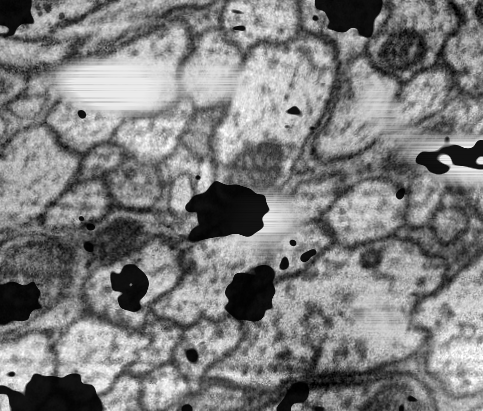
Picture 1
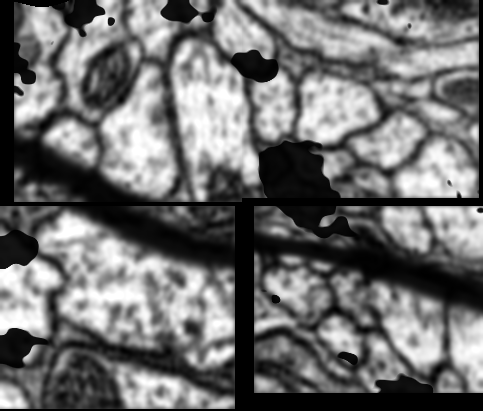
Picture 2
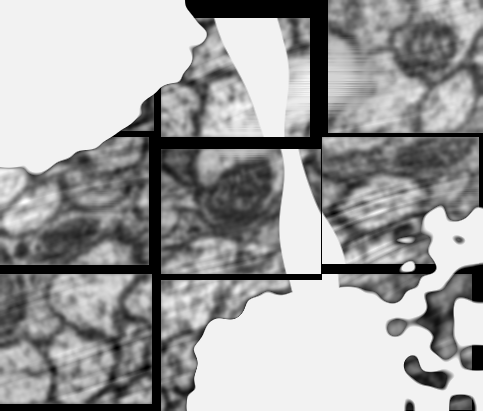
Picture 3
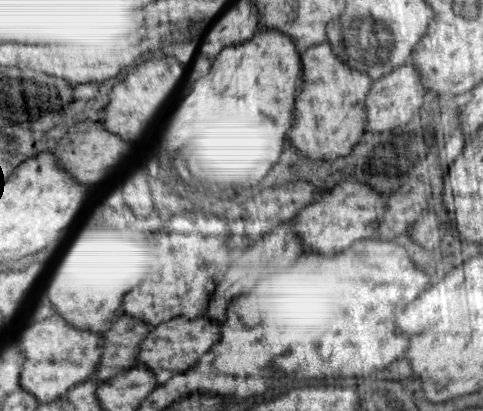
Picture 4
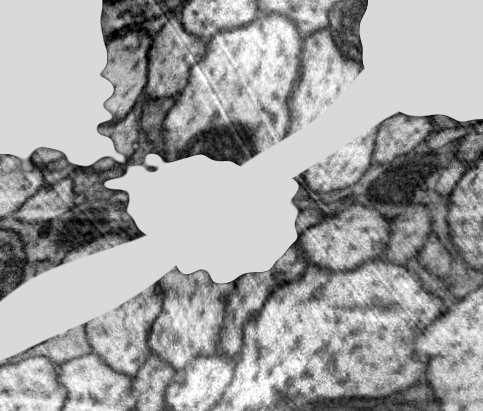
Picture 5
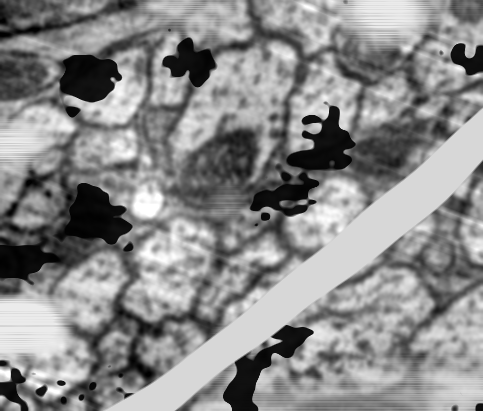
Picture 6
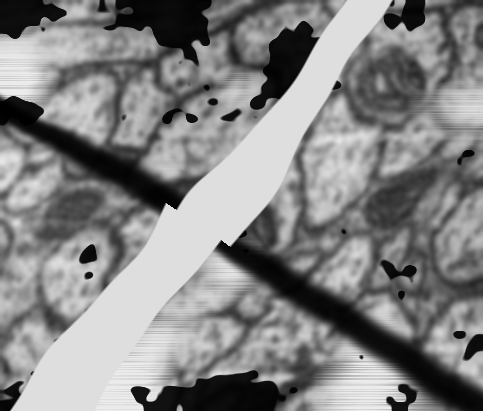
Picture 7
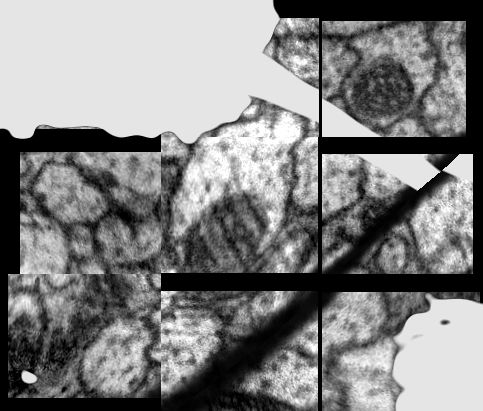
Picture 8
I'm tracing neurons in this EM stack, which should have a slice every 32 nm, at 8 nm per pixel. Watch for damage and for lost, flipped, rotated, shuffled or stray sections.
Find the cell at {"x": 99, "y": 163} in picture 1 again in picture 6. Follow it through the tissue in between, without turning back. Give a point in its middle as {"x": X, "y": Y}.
{"x": 48, "y": 163}

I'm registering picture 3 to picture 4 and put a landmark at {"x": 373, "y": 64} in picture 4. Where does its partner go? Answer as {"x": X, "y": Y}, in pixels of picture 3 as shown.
{"x": 430, "y": 70}

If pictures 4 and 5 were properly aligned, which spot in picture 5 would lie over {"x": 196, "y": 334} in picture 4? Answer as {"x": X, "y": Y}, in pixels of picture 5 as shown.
{"x": 218, "y": 370}

